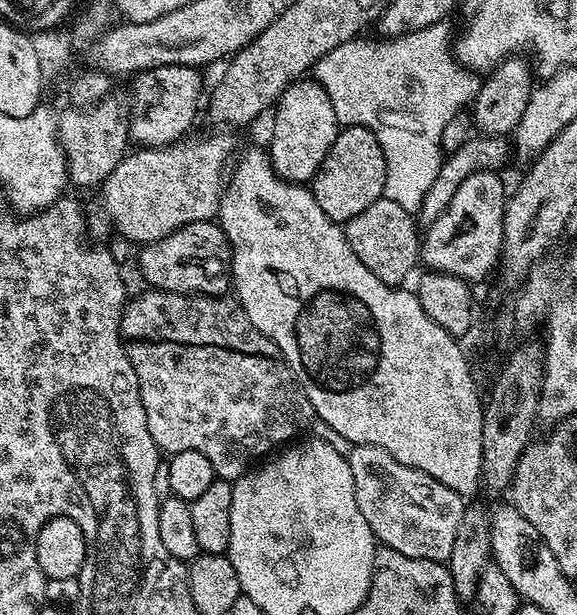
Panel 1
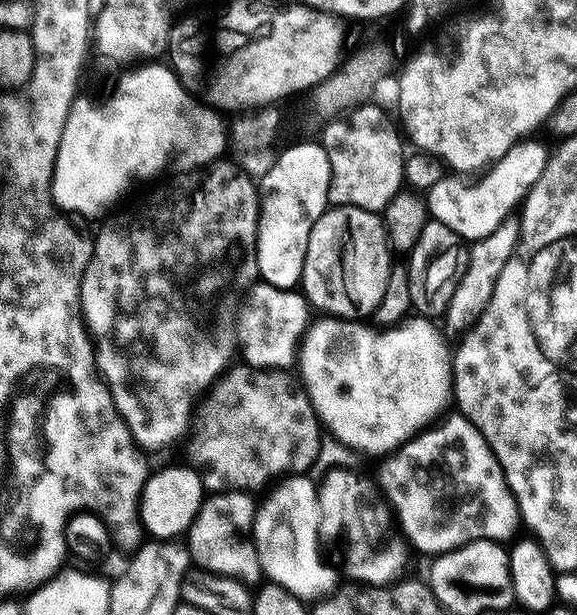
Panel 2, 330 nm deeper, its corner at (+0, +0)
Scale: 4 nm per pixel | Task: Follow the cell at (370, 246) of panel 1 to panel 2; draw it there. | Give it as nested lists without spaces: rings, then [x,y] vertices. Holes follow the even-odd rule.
[[[335,206],[329,207],[318,218],[318,222],[314,222],[314,230],[310,230],[310,242],[306,246],[306,262],[304,263],[304,274],[302,277],[302,292],[306,297],[309,305],[313,309],[321,308],[321,313],[327,314],[332,318],[368,318],[375,313],[376,307],[382,302],[382,294],[386,294],[386,282],[390,278],[392,269],[394,267],[393,249],[388,242],[388,231],[384,228],[383,219],[375,212],[367,212],[361,208],[337,208]]]

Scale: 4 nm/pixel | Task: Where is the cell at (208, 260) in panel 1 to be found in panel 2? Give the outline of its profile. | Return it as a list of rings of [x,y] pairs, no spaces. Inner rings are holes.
[[[257,282],[253,284],[251,288],[247,289],[245,296],[248,297],[246,297],[245,300],[243,297],[242,303],[238,308],[238,315],[236,318],[236,339],[238,341],[238,352],[241,357],[244,355],[243,363],[254,368],[267,368],[269,370],[287,369],[289,367],[287,364],[290,363],[291,360],[293,363],[294,357],[298,352],[298,345],[310,323],[310,315],[308,316],[308,312],[310,313],[310,305],[307,299],[305,299],[305,297],[301,295],[299,291],[291,288],[275,288],[274,286],[270,286],[269,284],[263,282]]]

